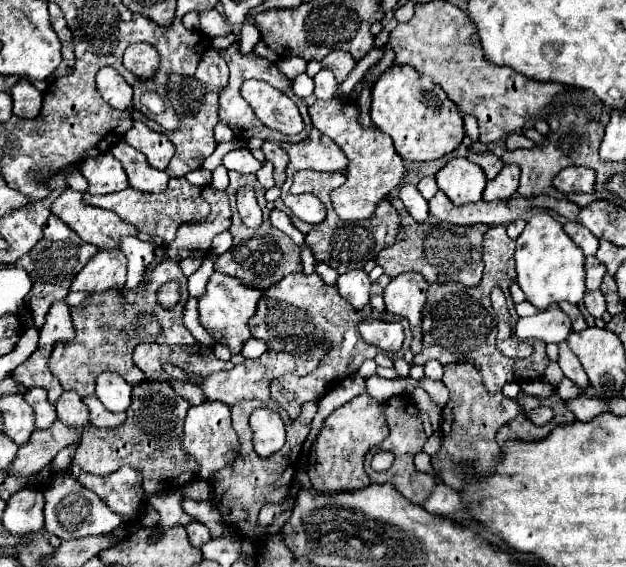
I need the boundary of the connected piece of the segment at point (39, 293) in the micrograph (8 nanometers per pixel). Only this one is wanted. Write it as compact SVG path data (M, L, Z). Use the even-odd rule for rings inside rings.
M54 214L48 218L46 226L44 226L44 238L42 242L38 242L28 256L22 258L22 266L26 268L26 272L30 274L34 286L30 290L30 294L26 296L26 302L32 310L34 316L34 324L40 328L44 324L46 312L48 308L56 302L66 298L70 284L74 280L74 276L84 268L84 264L98 252L96 246L84 242L76 232L72 232L60 218L56 218Z

